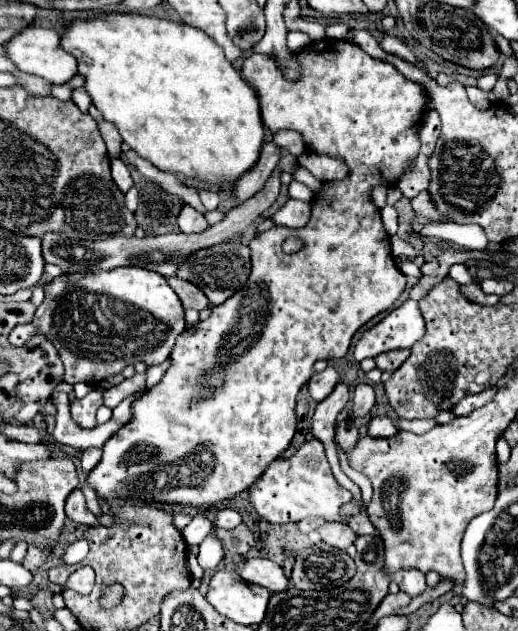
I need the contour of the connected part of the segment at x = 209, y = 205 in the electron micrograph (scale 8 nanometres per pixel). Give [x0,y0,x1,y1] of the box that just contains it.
[197,189,219,211]

